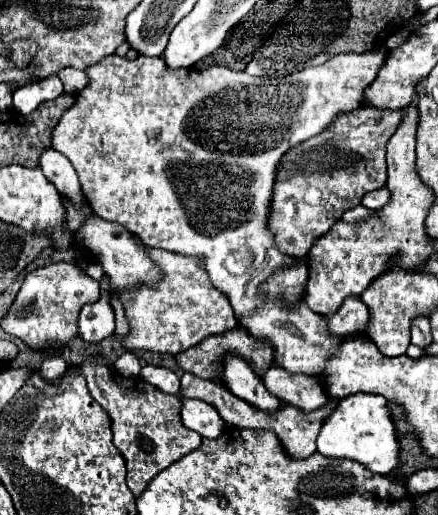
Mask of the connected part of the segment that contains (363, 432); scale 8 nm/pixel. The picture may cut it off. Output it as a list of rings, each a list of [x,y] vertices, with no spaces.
[[[353,394],[339,400],[335,412],[325,420],[319,436],[317,450],[329,458],[351,458],[375,474],[389,474],[399,466],[399,440],[397,428],[387,408],[387,400],[377,394]]]

